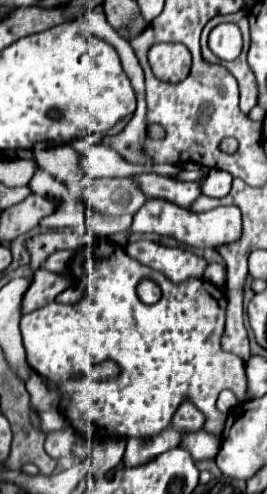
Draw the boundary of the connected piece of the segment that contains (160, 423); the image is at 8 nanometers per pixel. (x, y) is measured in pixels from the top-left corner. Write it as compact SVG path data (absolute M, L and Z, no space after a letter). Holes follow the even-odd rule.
M101 241L93 247L93 252L84 261L79 281L85 297L77 305L61 305L53 301L51 305L23 315L20 320L27 362L34 371L47 377L59 389L59 411L67 417L69 425L86 439L94 436L95 429L121 437L153 437L167 429L173 413L183 401L191 401L207 417L203 429L207 433L221 435L225 419L215 407L219 393L223 389L231 389L237 399L243 401L247 391L245 363L233 353L225 353L219 345L219 339L225 331L227 307L227 297L223 291L197 277L175 285L163 277L163 273L131 259L121 247L109 245L107 241ZM147 277L157 281L163 291L161 301L155 305L145 305L137 297L137 283ZM38 333L43 333L43 341L39 343ZM107 359L115 361L119 369L123 369L123 375L109 377L105 381L93 381L83 373L83 369L91 369Z

